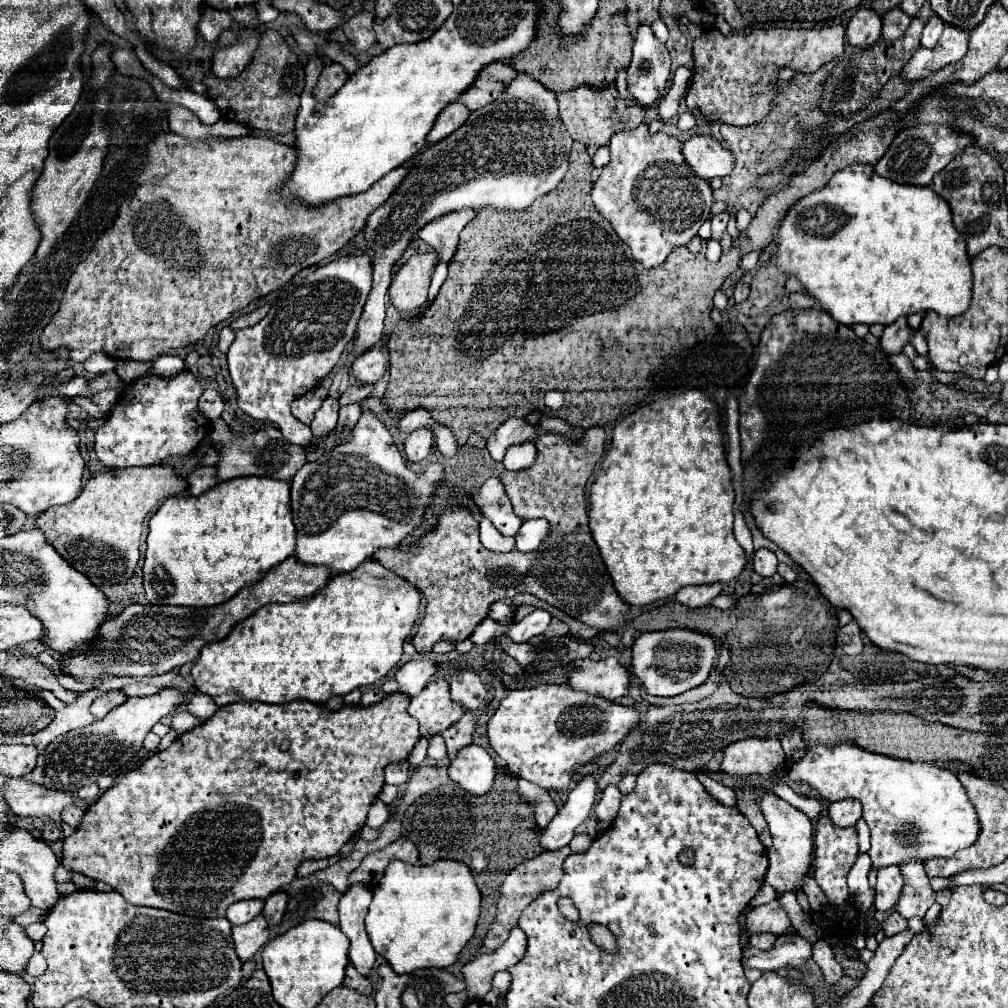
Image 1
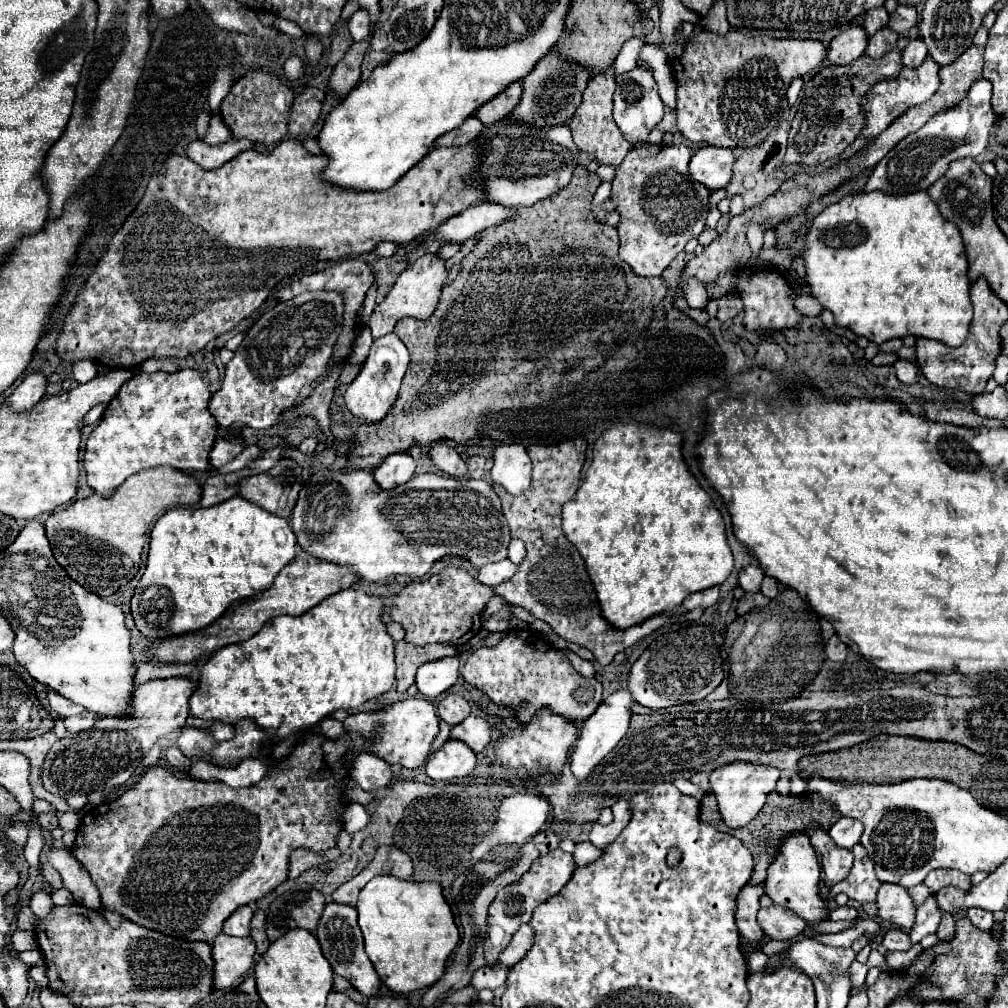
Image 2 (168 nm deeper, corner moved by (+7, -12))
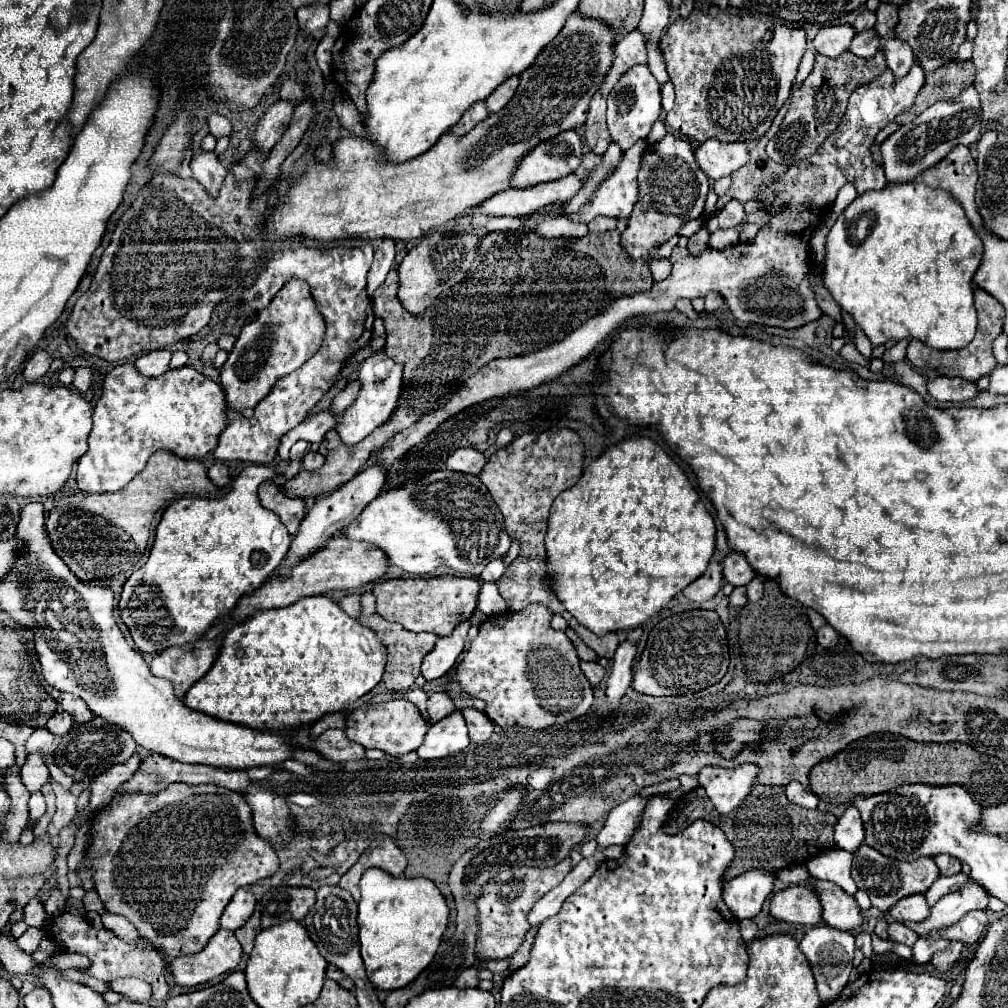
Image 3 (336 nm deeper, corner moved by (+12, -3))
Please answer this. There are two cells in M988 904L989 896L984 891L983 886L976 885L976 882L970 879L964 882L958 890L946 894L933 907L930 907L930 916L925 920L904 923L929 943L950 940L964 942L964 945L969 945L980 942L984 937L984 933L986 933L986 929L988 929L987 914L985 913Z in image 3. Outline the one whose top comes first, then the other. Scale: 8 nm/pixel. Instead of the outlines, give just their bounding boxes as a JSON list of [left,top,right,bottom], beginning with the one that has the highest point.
[[904,879,989,937],[924,910,987,945]]

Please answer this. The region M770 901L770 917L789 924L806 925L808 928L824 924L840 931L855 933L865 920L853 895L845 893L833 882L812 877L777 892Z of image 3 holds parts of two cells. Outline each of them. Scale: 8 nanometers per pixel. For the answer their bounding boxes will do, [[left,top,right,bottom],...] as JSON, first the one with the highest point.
[[802,878,865,932],[770,883,822,928]]

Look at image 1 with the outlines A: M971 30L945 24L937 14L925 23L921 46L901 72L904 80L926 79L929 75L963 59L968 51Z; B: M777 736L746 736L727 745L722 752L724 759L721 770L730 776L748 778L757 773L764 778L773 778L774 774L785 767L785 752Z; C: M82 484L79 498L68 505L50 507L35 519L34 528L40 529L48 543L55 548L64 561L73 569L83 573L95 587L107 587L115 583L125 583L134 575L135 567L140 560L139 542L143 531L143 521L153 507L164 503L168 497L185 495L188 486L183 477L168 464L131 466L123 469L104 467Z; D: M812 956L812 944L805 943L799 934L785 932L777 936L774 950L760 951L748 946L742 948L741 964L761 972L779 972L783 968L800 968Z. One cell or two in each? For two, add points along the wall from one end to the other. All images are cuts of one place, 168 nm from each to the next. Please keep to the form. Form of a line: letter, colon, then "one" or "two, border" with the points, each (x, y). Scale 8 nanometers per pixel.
A: two, border (946, 24), (933, 46), (920, 46)
B: one
C: one
D: one

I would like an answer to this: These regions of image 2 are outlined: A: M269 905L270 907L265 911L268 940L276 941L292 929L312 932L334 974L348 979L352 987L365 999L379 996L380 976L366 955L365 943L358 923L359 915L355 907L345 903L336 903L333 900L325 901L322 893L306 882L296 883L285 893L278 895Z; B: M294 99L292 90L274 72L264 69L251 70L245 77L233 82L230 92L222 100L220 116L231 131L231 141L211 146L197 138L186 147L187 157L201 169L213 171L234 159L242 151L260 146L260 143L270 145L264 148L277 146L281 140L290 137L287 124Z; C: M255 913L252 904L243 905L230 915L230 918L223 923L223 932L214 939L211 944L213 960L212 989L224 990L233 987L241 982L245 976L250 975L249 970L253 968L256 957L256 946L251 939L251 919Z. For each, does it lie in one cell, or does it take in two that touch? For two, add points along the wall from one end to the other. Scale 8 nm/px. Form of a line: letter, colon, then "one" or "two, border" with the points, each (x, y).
A: two, border (327, 902), (319, 916), (315, 933)
B: two, border (231, 140), (247, 139), (257, 145)
C: two, border (223, 932), (233, 936), (248, 936)

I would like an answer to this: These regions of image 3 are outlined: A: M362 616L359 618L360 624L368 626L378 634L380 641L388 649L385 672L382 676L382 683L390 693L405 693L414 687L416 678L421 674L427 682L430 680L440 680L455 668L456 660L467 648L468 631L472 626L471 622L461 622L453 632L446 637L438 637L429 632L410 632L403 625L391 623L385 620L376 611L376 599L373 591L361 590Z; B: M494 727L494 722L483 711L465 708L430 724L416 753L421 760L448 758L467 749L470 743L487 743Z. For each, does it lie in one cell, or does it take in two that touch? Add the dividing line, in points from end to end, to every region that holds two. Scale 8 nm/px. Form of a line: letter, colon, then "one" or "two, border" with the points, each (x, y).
A: two, border (438, 637), (433, 647), (423, 658), (419, 668), (420, 673)
B: two, border (461, 711), (460, 714), (466, 725), (470, 742)

